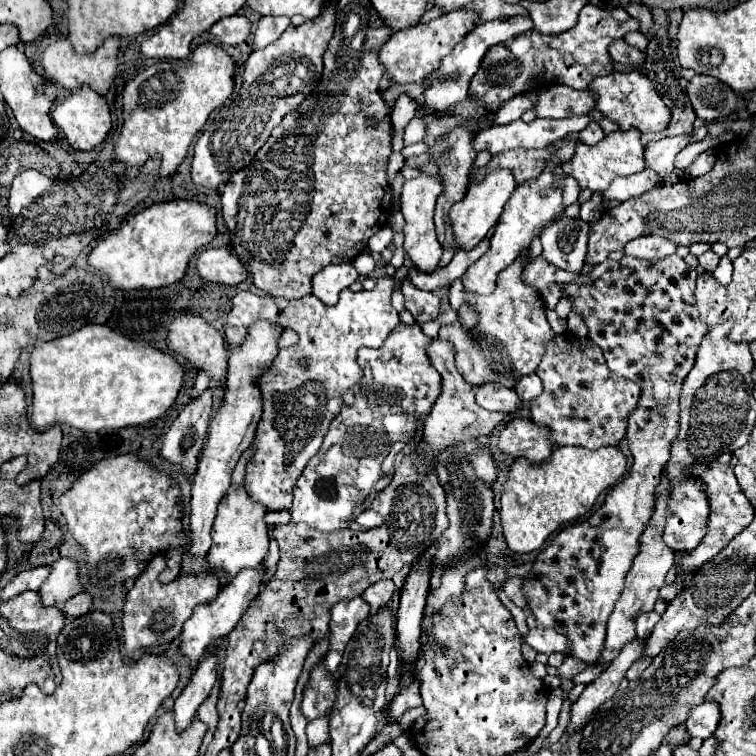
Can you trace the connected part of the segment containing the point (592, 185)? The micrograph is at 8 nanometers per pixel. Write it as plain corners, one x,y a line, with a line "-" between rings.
627,130
627,132
607,134
595,146
587,146
583,142
577,142
573,158
567,160
567,162
563,162
561,168
563,168
563,172
573,174
577,178
577,182
579,182
581,188
589,188
593,192
603,192
603,190
607,190
607,186
611,184
613,178
637,174
637,172
641,172
645,168
643,144
641,144
639,136
641,134
637,130

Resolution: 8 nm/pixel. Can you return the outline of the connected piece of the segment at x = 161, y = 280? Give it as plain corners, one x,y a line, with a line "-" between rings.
171,200
153,204
139,214
133,214
125,224
101,240
89,254
89,264
95,270
109,274
109,282
121,290
159,288
181,280
193,254
209,244
217,234
217,210
195,200

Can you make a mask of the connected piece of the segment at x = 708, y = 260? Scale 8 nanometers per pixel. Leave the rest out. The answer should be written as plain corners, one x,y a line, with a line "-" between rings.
707,250
705,254
699,256
699,264
701,264
705,270
715,270
715,266
719,264
719,256
717,256
713,250

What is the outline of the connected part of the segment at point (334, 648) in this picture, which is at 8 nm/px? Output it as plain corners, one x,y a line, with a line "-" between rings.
359,596
359,598
347,598
337,602
331,610
331,638
329,638
329,652
325,656
327,668
337,674
337,666
341,664
341,654
357,630
359,622
363,622
369,614
369,604

